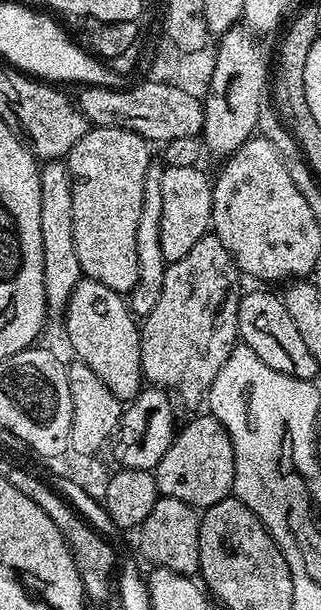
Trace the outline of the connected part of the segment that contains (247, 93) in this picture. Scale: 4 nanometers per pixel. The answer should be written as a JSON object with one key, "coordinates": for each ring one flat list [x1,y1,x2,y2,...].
{"coordinates":[[235,25,215,43,215,67,211,73,209,91,203,98,205,123,203,147,206,152,228,157,244,143,254,138,259,121,259,101,267,92,267,67,265,55,256,43,254,32]]}

